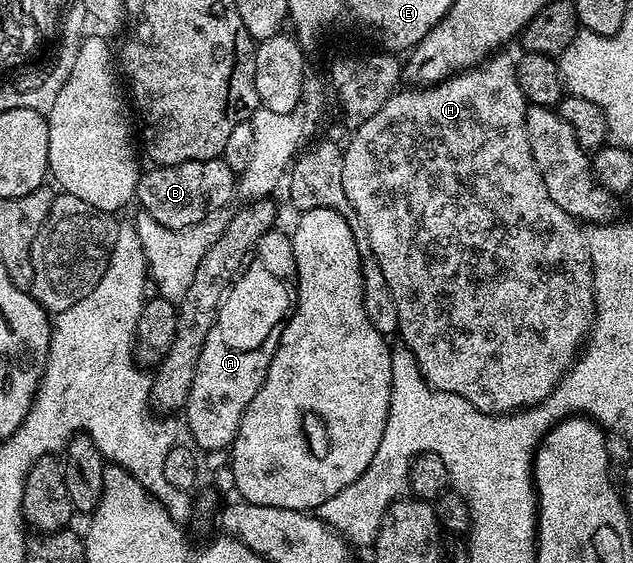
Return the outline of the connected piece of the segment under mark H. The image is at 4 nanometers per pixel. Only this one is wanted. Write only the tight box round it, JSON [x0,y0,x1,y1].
[343,52,597,414]

